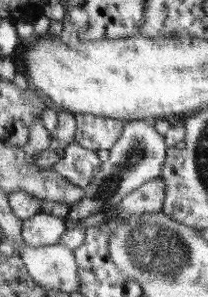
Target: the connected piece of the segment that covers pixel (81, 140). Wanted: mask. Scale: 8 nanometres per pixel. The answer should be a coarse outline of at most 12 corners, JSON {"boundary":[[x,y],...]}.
{"boundary":[[80,114],[75,142],[97,152],[112,149],[122,121]]}

